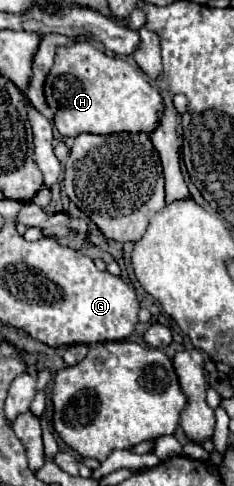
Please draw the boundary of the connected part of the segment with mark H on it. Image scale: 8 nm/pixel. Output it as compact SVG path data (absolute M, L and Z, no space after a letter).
M79 40L73 46L57 48L55 64L45 80L45 100L55 112L53 124L65 138L75 138L83 132L113 134L113 132L147 132L151 134L159 122L163 98L135 66L123 58L107 56L90 40Z

